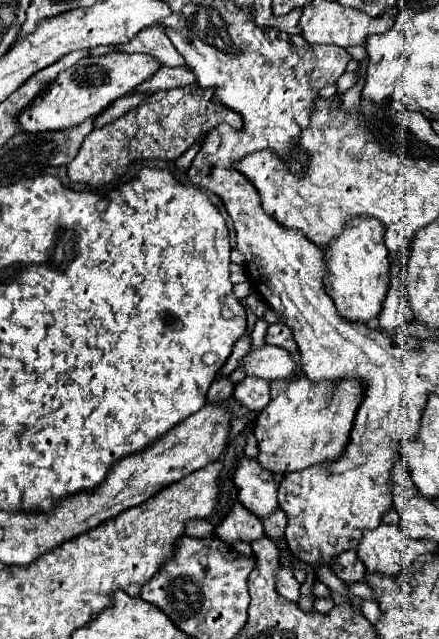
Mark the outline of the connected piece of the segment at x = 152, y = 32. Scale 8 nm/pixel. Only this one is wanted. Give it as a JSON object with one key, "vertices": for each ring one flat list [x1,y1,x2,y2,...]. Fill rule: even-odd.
{"vertices":[[151,25,149,29,141,29,141,33,137,33,137,37,133,37,133,41,129,41,125,45,119,45,117,49,127,51,127,53,137,51,137,53,153,55,167,67,183,65,183,57,177,53,173,43,165,35,165,29,159,27,159,25]]}

